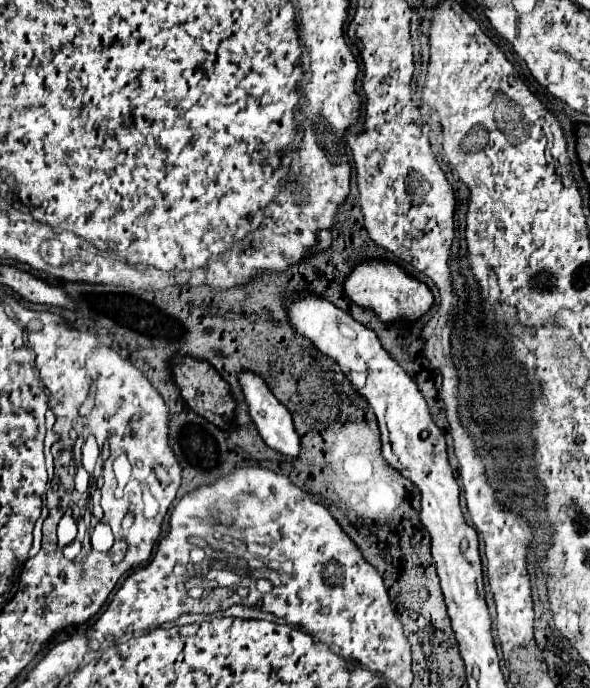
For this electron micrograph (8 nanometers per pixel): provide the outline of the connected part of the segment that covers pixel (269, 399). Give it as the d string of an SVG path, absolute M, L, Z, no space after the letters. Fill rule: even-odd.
M241 372L239 374L239 382L243 386L243 394L245 394L251 418L253 418L261 438L265 440L265 444L269 448L289 456L289 458L297 458L299 450L301 450L301 440L299 440L299 436L297 436L295 428L293 428L293 420L291 420L291 414L287 412L287 408L283 404L279 404L279 400L271 394L267 384L259 376L255 376L253 372Z

